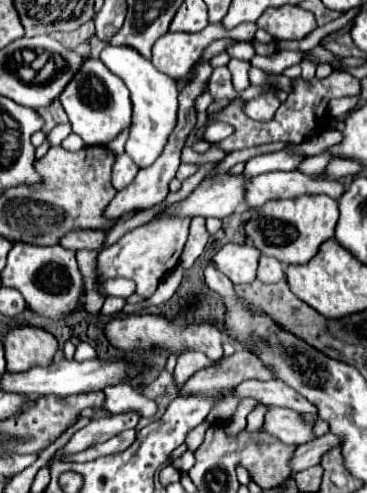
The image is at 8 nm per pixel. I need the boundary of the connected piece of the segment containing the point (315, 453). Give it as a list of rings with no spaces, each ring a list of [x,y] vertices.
[[[328,431],[326,435],[318,437],[316,441],[312,441],[312,445],[300,445],[294,453],[294,461],[292,461],[292,469],[294,473],[302,471],[302,469],[310,469],[314,465],[320,465],[322,457],[334,449],[334,447],[340,447],[340,439]]]

